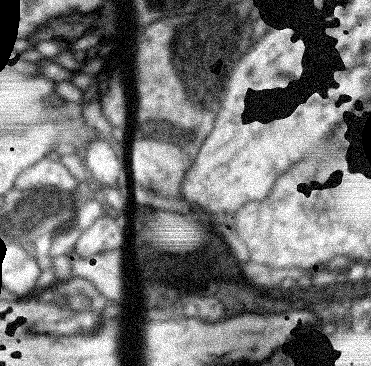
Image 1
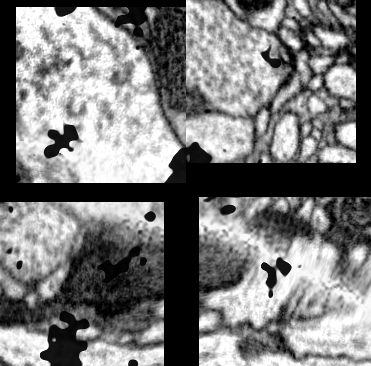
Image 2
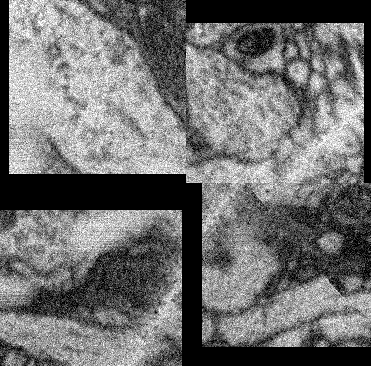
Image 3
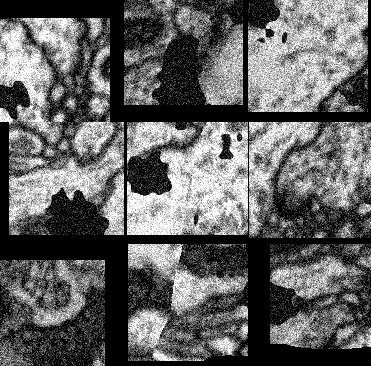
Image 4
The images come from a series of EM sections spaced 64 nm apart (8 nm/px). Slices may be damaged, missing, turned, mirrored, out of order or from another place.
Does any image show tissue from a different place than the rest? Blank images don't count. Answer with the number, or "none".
none

